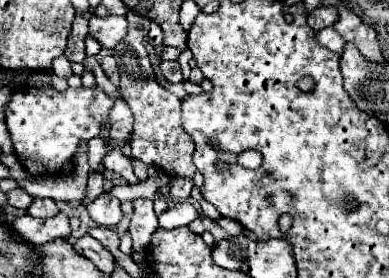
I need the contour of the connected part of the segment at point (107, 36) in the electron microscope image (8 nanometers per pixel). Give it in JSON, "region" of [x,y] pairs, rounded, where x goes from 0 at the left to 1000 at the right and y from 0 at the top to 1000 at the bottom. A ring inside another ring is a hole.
{"region":[[[234,58],[229,72],[229,129],[239,129],[260,173],[290,173],[316,129],[321,129],[321,108],[326,108],[326,72],[321,58]]]}

